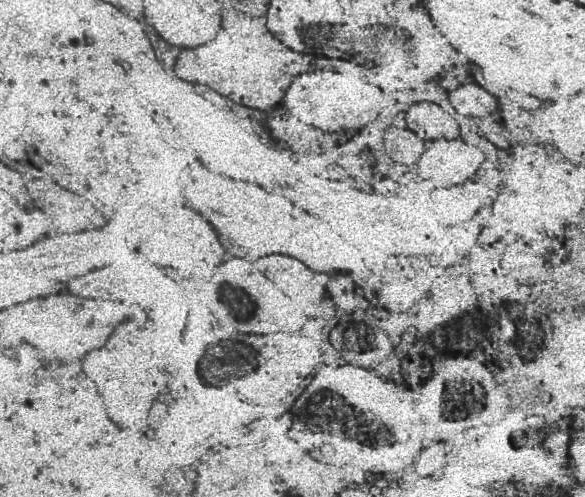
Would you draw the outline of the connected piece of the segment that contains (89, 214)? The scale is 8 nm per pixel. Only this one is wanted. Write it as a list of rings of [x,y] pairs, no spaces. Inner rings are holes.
[[[37,180],[29,194],[41,210],[51,214],[63,232],[81,232],[105,224],[105,218],[83,196],[59,188],[55,180]]]

